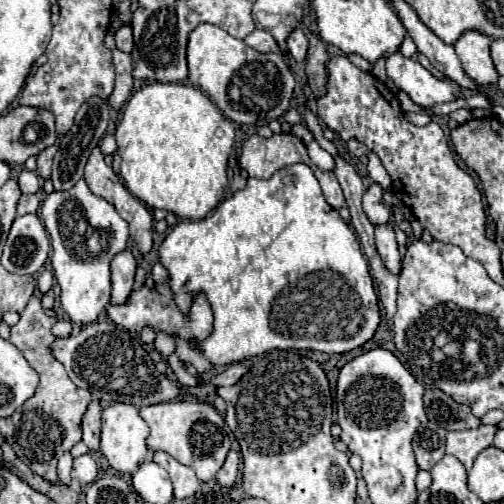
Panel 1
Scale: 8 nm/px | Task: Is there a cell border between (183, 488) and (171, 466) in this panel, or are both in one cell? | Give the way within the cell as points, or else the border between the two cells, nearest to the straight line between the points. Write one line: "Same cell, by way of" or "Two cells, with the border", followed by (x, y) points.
Same cell, by way of (179, 477)

